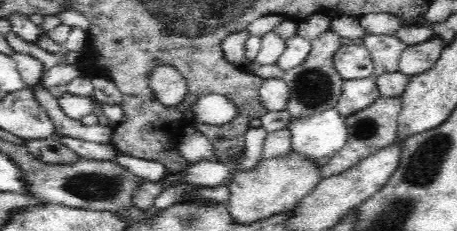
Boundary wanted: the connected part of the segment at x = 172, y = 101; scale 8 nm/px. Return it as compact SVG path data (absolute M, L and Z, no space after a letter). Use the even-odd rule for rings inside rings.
M156 64L151 68L150 89L164 107L177 107L187 95L187 80L170 64Z

